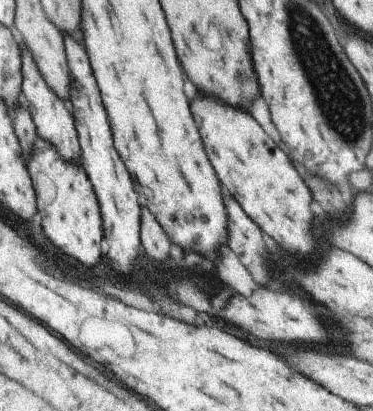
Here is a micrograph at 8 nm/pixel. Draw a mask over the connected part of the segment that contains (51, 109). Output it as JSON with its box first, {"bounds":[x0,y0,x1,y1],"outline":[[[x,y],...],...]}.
{"bounds":[19,43,80,161],"outline":[[[19,43],[19,59],[21,59],[21,98],[31,115],[36,137],[47,141],[63,161],[77,161],[80,157],[79,144],[68,101],[55,97],[55,93],[47,87],[47,83],[43,81],[43,77],[35,67],[35,61],[31,59],[31,53],[22,43]]]}

